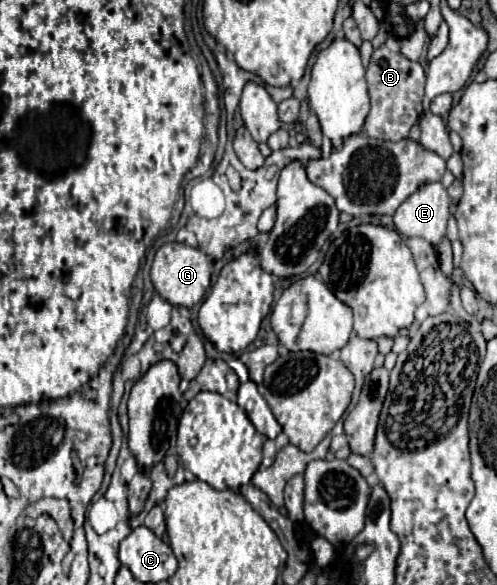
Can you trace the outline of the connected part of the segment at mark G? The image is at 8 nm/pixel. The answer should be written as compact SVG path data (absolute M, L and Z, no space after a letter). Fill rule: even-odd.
M170 242L160 246L150 270L150 278L156 292L172 306L184 306L184 308L192 308L204 298L204 292L210 286L210 274L212 274L212 264L208 262L206 254L200 248L190 248L180 242Z

